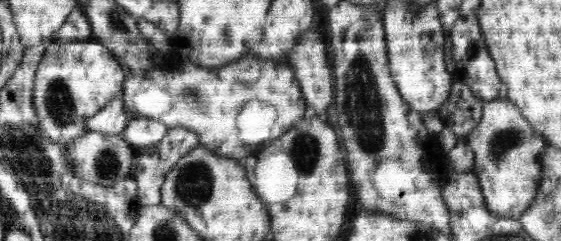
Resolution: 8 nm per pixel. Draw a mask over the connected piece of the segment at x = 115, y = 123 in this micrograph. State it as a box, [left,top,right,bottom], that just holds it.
[85,96,130,135]

